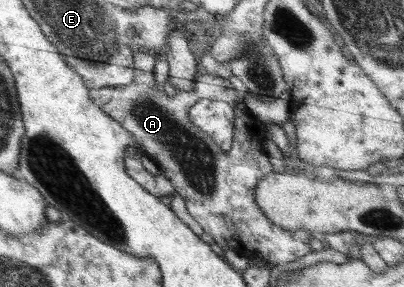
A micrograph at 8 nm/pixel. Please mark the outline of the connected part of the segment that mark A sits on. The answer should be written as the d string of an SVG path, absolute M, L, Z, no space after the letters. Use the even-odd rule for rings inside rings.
M142 50L134 52L133 59L135 76L132 83L89 89L90 99L136 138L144 154L161 167L162 176L180 187L178 195L184 198L188 213L210 234L221 251L239 251L275 265L292 263L312 253L314 250L310 240L315 234L306 230L284 230L272 224L258 208L256 187L260 180L273 171L262 147L268 138L268 128L247 108L242 108L242 101L230 81L199 70L192 91L178 89L174 96L166 96L154 83L156 54ZM199 99L215 99L234 107L233 142L228 151L224 151L206 132L200 131L191 122L189 109Z

